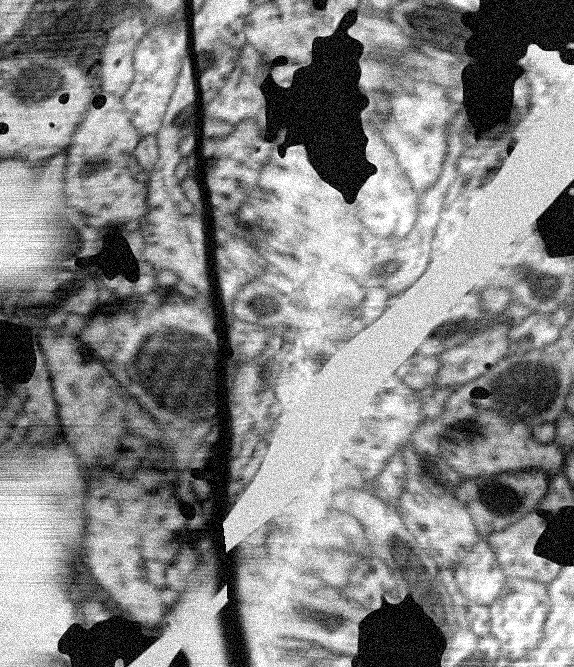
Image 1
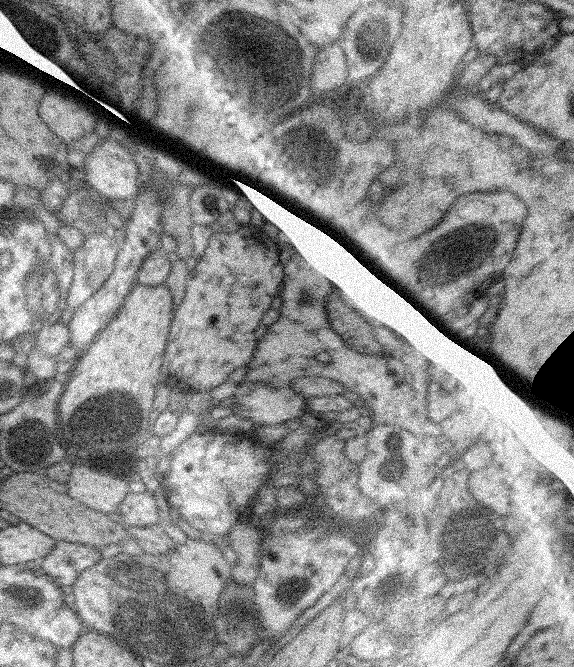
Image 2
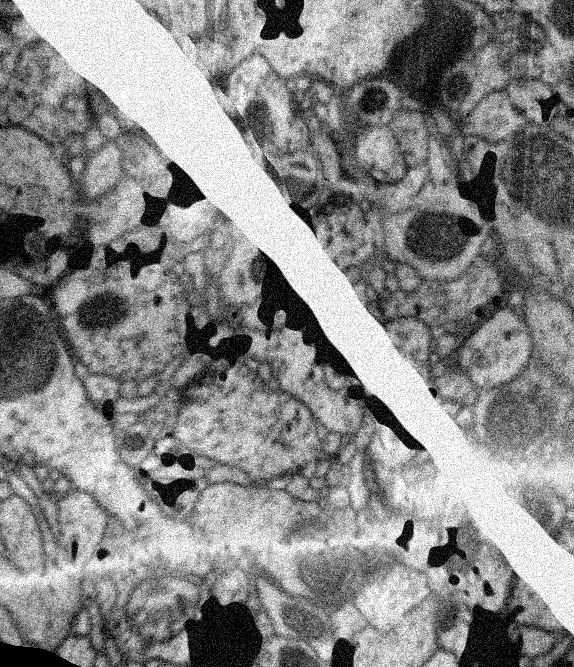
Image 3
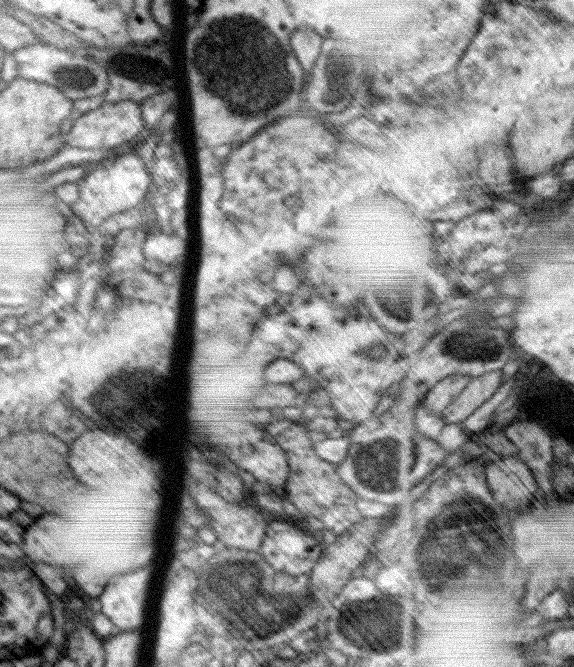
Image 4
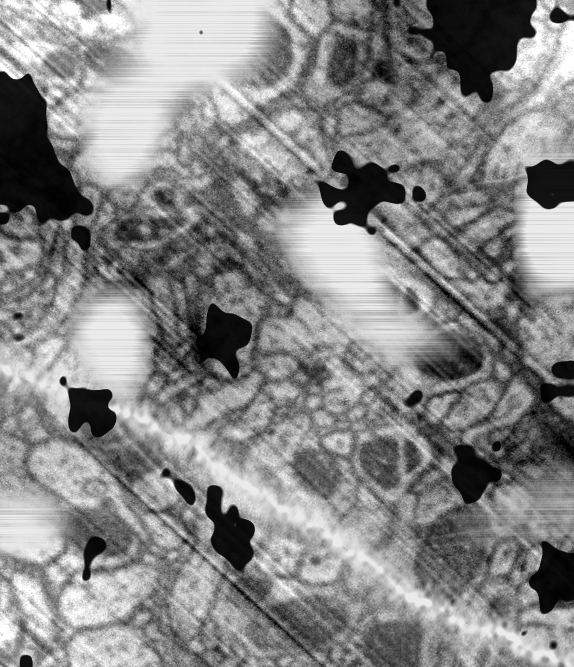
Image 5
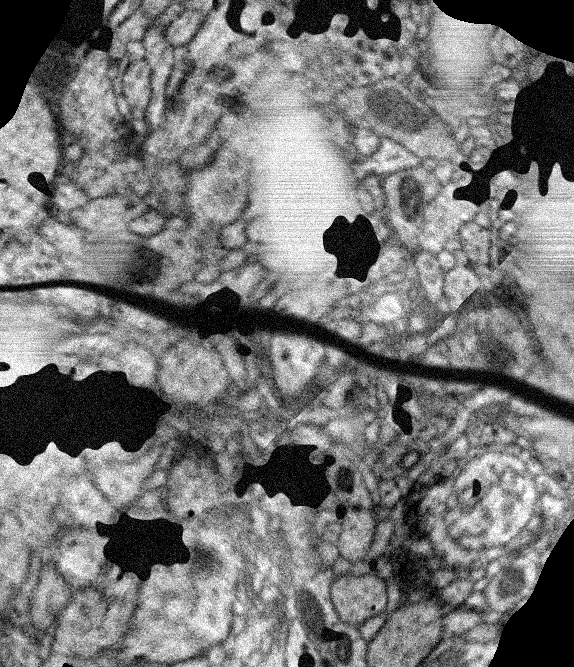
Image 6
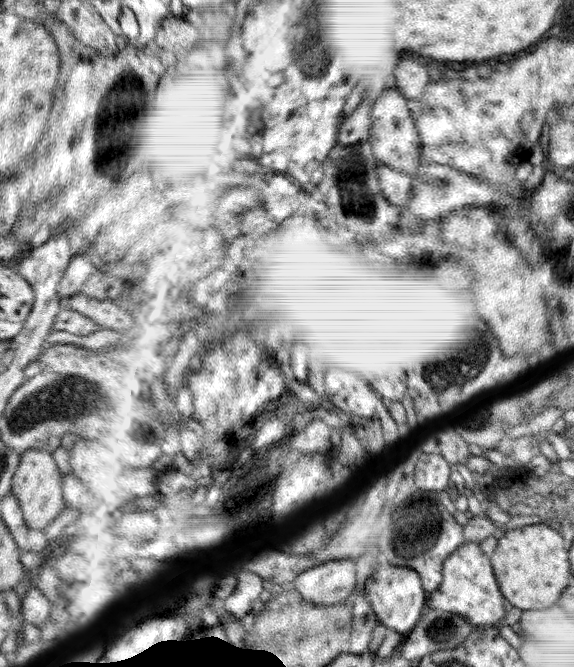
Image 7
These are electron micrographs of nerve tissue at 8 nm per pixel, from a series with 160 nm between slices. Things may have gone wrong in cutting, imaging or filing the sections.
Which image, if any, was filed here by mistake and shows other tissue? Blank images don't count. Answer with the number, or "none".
1

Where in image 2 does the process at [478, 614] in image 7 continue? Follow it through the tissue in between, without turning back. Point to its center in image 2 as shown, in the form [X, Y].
[156, 608]

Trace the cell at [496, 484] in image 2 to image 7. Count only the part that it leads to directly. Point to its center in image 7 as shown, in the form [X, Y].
[568, 140]

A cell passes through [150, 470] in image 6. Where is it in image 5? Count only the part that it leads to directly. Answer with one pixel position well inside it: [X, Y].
[355, 119]

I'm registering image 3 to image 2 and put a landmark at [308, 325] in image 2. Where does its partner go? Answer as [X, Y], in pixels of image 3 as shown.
[280, 347]

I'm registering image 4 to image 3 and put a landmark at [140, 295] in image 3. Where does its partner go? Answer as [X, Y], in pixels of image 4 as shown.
[317, 182]

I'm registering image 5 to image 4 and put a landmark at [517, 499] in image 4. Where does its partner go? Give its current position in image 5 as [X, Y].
[508, 513]

